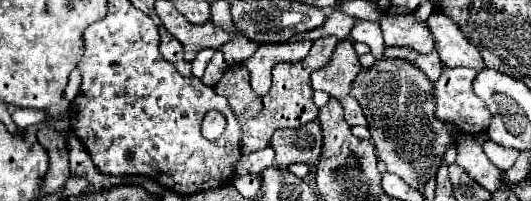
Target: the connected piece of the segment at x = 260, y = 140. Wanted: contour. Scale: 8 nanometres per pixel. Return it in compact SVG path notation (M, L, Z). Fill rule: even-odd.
M318 38L318 40L314 40L312 50L308 52L302 62L276 64L272 70L272 88L266 96L256 96L256 92L250 88L250 74L244 64L232 66L222 74L222 78L218 80L214 90L216 94L228 98L228 104L244 130L242 154L252 154L252 152L266 148L272 134L278 128L298 128L298 126L308 124L318 118L319 109L313 102L314 90L310 86L310 74L330 62L336 42L338 42L336 38Z

